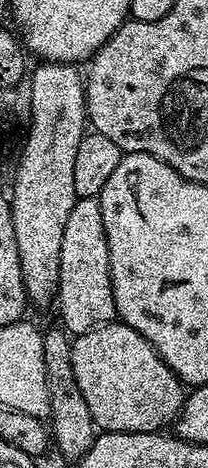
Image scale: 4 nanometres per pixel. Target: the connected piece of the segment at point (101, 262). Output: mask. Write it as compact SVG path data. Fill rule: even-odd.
M83 196L75 200L72 214L68 214L68 223L64 225L64 239L60 241L57 308L62 315L61 327L71 337L88 334L88 330L111 323L117 317L108 238L104 234L104 214L100 214L97 196Z

